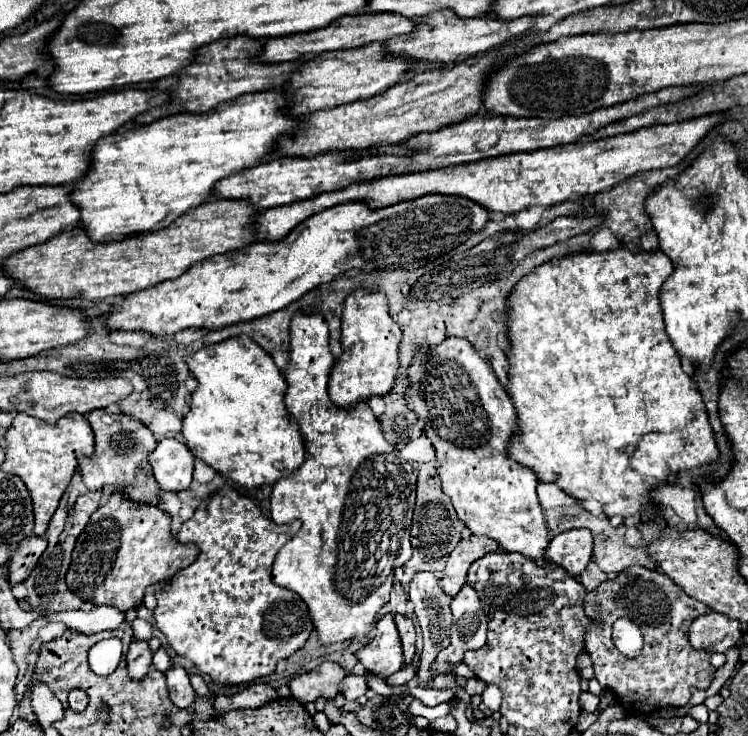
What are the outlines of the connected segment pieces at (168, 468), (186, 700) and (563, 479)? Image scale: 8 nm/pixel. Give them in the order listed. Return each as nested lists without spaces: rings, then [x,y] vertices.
[[[160,440],[156,450],[150,454],[152,474],[162,490],[180,492],[186,490],[192,482],[194,456],[178,440]]]
[[[172,664],[172,666],[166,670],[166,680],[168,680],[170,700],[172,700],[178,708],[188,708],[188,706],[194,704],[196,692],[194,692],[194,688],[190,686],[188,672],[184,670],[184,666]]]
[[[620,246],[618,250],[608,250],[608,252],[582,252],[582,254],[564,256],[560,260],[550,260],[534,268],[530,274],[518,280],[518,284],[512,288],[508,296],[506,312],[508,312],[508,348],[510,348],[508,364],[510,366],[508,366],[506,388],[516,408],[516,428],[518,428],[518,436],[512,438],[512,448],[508,448],[508,456],[532,468],[540,480],[558,484],[568,496],[580,502],[598,500],[604,508],[606,518],[626,520],[638,512],[642,520],[646,520],[652,512],[650,506],[656,506],[650,502],[650,490],[654,486],[670,482],[674,474],[678,474],[680,470],[690,470],[718,458],[718,448],[716,448],[714,432],[708,424],[708,414],[706,414],[702,394],[698,386],[692,382],[692,378],[682,370],[680,356],[672,350],[672,342],[668,342],[668,334],[664,330],[658,290],[666,282],[666,278],[672,274],[672,270],[674,270],[672,262],[662,250],[632,252],[626,246]]]

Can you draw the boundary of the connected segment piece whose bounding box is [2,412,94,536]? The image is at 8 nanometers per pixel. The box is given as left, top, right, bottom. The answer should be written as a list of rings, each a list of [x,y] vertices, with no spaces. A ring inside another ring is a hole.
[[[16,414],[12,426],[6,432],[6,458],[2,462],[4,472],[18,474],[30,490],[34,502],[34,534],[44,536],[56,506],[76,472],[78,454],[94,452],[94,434],[88,420],[82,414],[66,414],[56,424],[46,424],[44,420],[32,418],[28,414]]]

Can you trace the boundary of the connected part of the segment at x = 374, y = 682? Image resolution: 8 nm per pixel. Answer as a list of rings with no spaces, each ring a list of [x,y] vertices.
[[[369,676],[367,680],[367,685],[372,689],[376,694],[389,696],[394,695],[396,697],[402,697],[403,691],[406,685],[391,687],[388,686],[384,679],[381,679],[377,676]]]

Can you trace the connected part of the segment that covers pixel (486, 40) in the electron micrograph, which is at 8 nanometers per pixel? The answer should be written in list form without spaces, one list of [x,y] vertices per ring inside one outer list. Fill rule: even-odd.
[[[440,10],[440,12],[432,12],[426,14],[424,18],[420,18],[420,22],[416,24],[416,30],[412,30],[412,34],[404,34],[400,38],[392,38],[388,42],[384,42],[384,46],[388,46],[388,50],[392,50],[392,54],[408,54],[408,58],[416,58],[416,60],[424,60],[424,62],[460,62],[468,56],[474,54],[482,54],[494,46],[504,44],[510,38],[522,36],[524,32],[532,30],[534,24],[540,18],[536,16],[522,16],[510,22],[502,22],[498,18],[458,18],[456,14],[452,14],[450,10]]]

